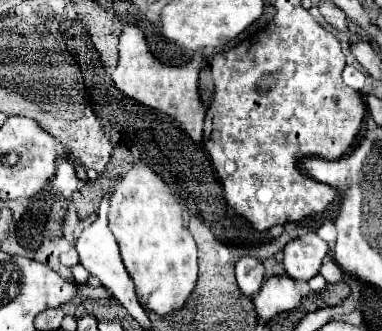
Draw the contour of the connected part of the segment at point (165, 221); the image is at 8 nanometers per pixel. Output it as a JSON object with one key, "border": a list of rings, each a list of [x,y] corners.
{"border":[[[132,165],[116,191],[108,209],[108,225],[114,233],[122,263],[134,281],[142,309],[156,315],[170,315],[184,307],[198,281],[196,243],[182,223],[182,207],[160,175],[148,165]]]}

